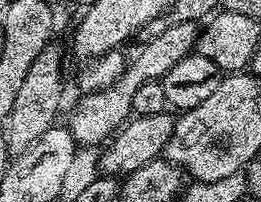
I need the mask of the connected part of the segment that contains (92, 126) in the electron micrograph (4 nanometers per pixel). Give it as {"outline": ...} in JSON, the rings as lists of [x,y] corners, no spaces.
{"outline":[[[188,20],[182,24],[169,23],[167,30],[155,38],[144,41],[140,46],[141,53],[130,59],[125,66],[125,72],[114,82],[98,92],[82,95],[73,117],[67,121],[67,127],[78,142],[78,145],[99,144],[104,145],[116,133],[122,124],[130,119],[133,111],[135,90],[143,86],[148,80],[161,80],[173,66],[183,61],[183,58],[196,49],[199,28],[194,21]]]}

